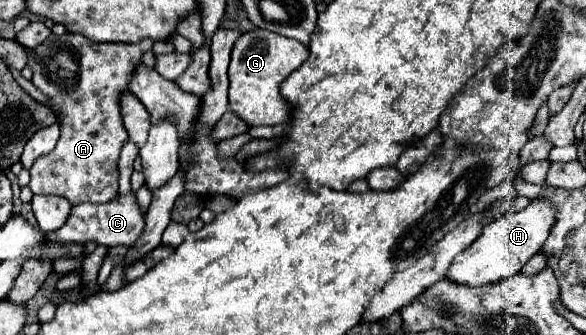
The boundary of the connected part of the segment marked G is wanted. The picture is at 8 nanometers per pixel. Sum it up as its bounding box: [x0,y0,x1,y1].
[228,30,308,126]

